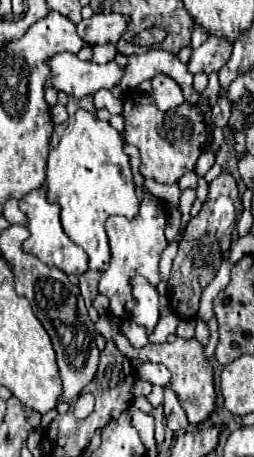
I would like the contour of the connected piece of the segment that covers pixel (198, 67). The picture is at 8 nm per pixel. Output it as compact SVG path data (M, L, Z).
M212 34L212 36L208 36L208 40L200 48L196 48L192 52L192 58L188 62L188 70L192 74L218 72L228 62L230 56L232 56L232 44L226 38Z

